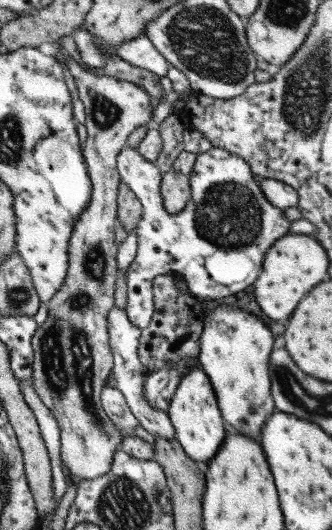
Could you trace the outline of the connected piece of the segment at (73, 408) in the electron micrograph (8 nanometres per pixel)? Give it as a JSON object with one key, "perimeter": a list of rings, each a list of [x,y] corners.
{"perimeter":[[[69,55],[65,56],[64,68],[72,74],[76,82],[76,91],[85,111],[83,125],[86,141],[80,145],[90,178],[90,201],[79,213],[73,225],[68,243],[68,269],[60,287],[47,301],[46,319],[36,328],[30,340],[33,349],[31,363],[31,386],[34,388],[42,405],[48,408],[59,427],[59,458],[65,467],[65,473],[80,480],[95,480],[108,473],[116,445],[122,441],[121,431],[108,419],[101,408],[100,394],[106,377],[111,373],[113,357],[108,345],[107,313],[113,306],[114,281],[116,281],[116,252],[114,228],[117,223],[116,195],[119,175],[116,169],[116,156],[126,147],[126,138],[140,126],[152,125],[150,96],[142,88],[131,82],[117,80],[110,76],[96,76],[82,70]]]}

